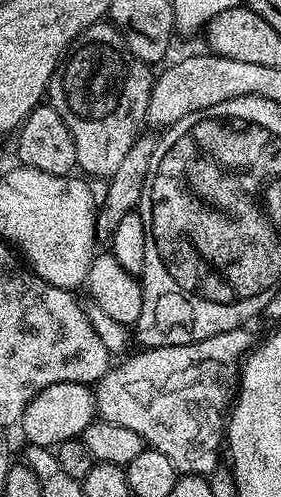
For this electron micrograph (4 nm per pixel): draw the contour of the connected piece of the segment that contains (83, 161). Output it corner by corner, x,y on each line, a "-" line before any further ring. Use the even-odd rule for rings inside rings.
100,21
93,24
71,42
65,52
65,58
47,82
46,98
52,109
61,117
61,121
65,121
73,137
73,145
77,149
75,161
78,170
84,171
84,176
96,175
100,181
106,181
113,173
117,173
121,160
128,155
129,149
133,149
133,141
141,134
139,126
144,126
147,117
152,82
152,68
127,50
123,38
110,22

